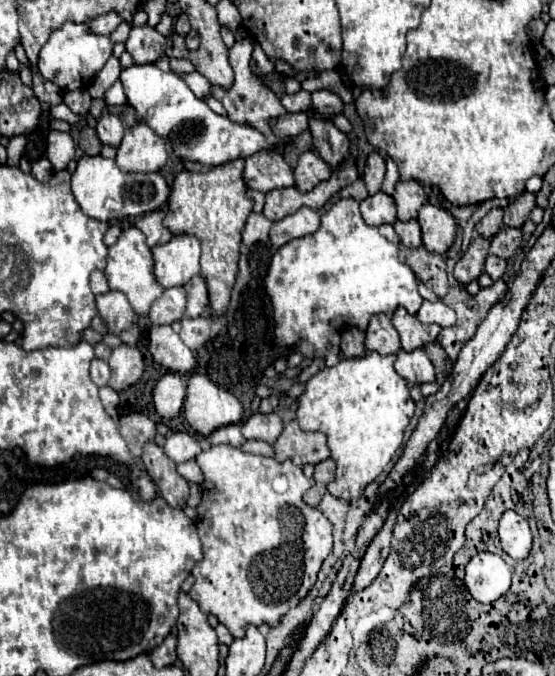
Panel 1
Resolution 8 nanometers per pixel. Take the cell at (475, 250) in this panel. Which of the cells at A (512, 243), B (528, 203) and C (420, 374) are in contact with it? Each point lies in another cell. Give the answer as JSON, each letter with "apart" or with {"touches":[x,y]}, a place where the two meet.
{"A":{"touches":[488,247]},"B":"apart","C":"apart"}

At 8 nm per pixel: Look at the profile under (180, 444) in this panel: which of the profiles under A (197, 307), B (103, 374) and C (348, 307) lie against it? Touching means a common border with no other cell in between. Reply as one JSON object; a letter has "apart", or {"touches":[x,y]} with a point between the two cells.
{"A":"apart","B":"apart","C":"apart"}

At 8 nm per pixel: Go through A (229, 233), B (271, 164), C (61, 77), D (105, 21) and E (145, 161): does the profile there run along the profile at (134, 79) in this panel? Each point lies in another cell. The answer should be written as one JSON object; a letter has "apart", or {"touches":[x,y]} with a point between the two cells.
{"A":{"touches":[227,161]},"B":{"touches":[259,151]},"C":"apart","D":"apart","E":{"touches":[156,134]}}

